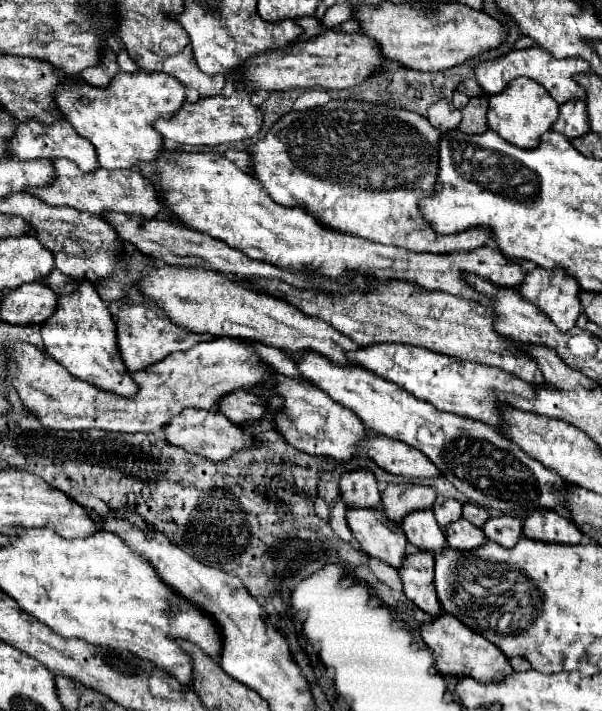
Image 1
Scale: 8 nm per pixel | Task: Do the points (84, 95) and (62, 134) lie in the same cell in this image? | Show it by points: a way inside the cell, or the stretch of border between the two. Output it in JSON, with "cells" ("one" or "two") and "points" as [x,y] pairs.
{"cells":"two","points":[[65,120],[68,120],[70,125],[82,137],[85,137],[94,145],[100,168]]}

